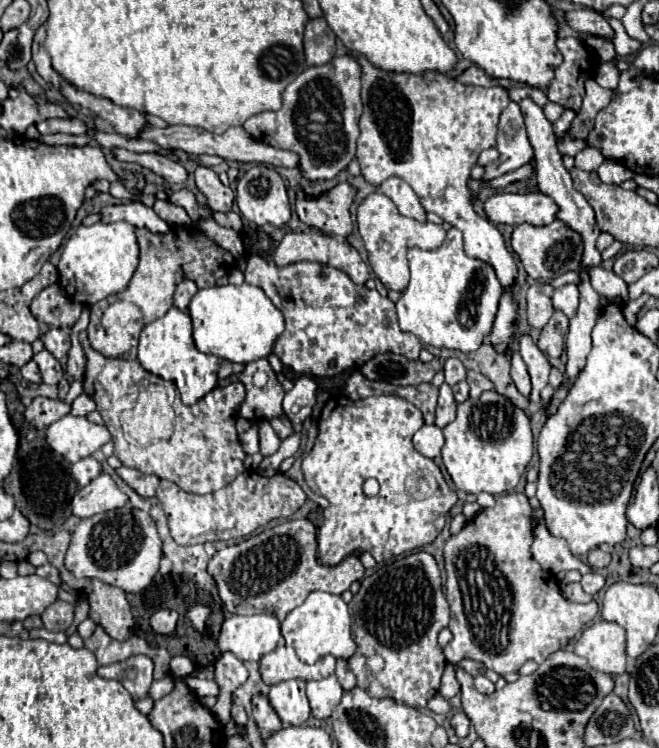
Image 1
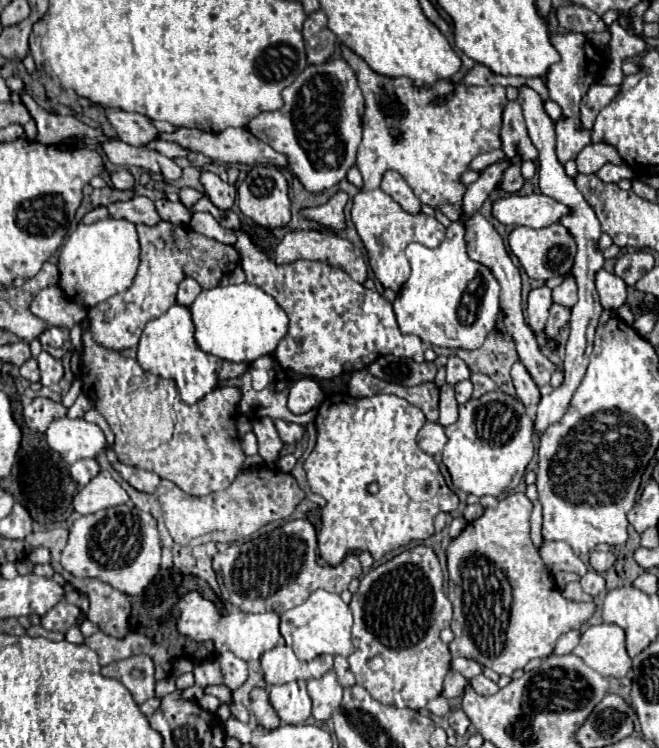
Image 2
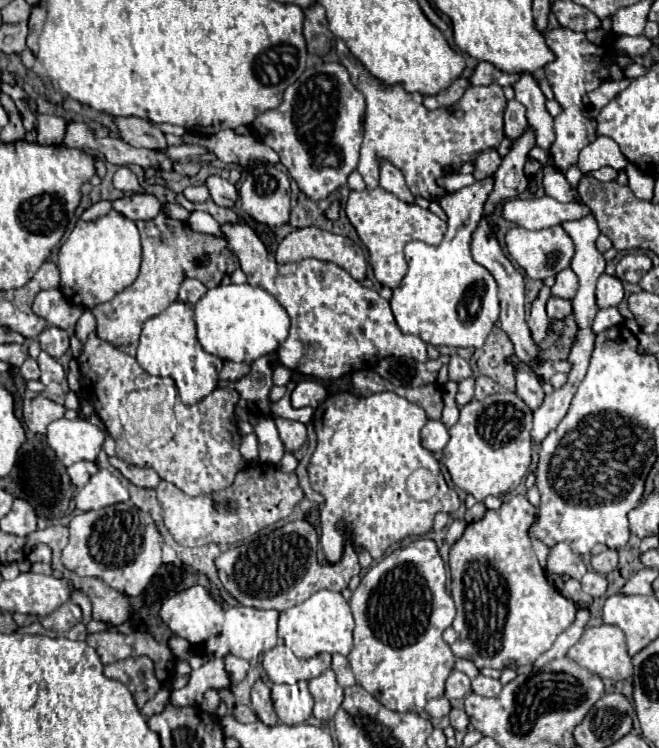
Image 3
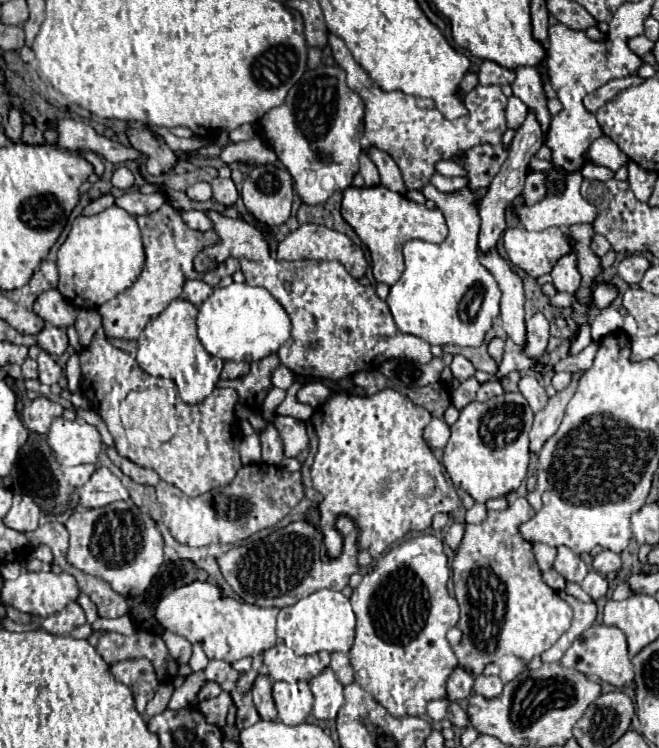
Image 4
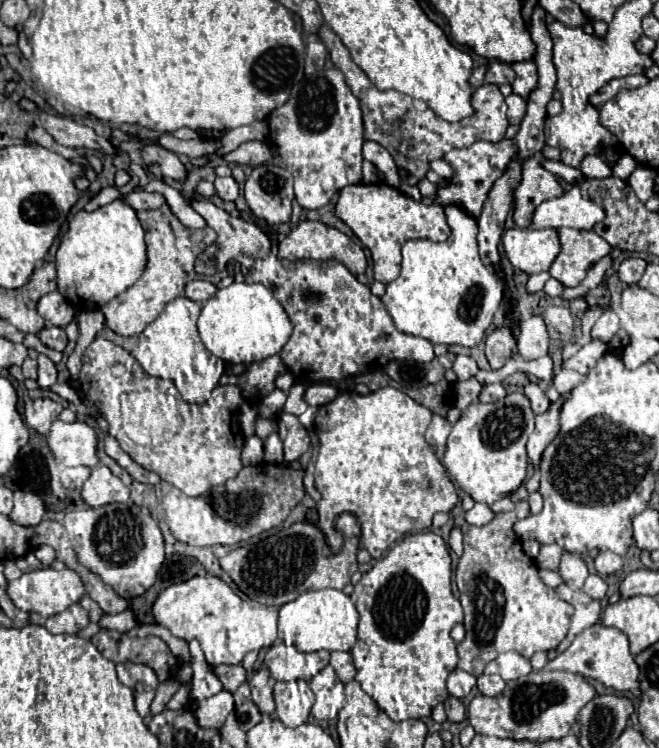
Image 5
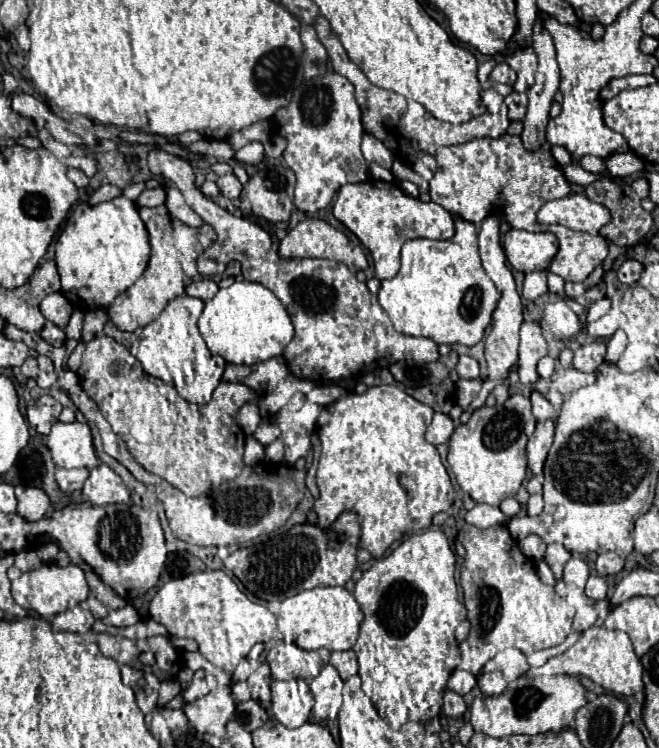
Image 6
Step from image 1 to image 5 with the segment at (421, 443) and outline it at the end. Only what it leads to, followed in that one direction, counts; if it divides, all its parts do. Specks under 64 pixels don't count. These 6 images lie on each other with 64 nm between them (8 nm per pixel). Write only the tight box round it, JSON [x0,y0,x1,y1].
[426,416,452,448]

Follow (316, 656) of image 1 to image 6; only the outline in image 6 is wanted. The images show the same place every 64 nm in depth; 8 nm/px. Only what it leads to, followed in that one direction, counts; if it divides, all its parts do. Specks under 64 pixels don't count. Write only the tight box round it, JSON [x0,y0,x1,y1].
[278,588,364,650]

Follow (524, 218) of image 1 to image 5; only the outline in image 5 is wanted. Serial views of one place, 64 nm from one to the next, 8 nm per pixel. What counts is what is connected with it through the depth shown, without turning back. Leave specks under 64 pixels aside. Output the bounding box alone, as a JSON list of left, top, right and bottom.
[530,184,604,230]

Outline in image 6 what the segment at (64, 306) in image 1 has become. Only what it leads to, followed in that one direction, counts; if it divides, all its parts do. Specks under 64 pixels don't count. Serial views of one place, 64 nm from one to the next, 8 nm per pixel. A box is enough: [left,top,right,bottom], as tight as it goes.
[40,292,72,328]

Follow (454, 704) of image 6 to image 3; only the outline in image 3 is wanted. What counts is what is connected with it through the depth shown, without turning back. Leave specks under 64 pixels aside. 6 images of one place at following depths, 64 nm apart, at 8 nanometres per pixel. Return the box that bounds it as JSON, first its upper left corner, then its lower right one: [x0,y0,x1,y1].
[450,708,468,732]

